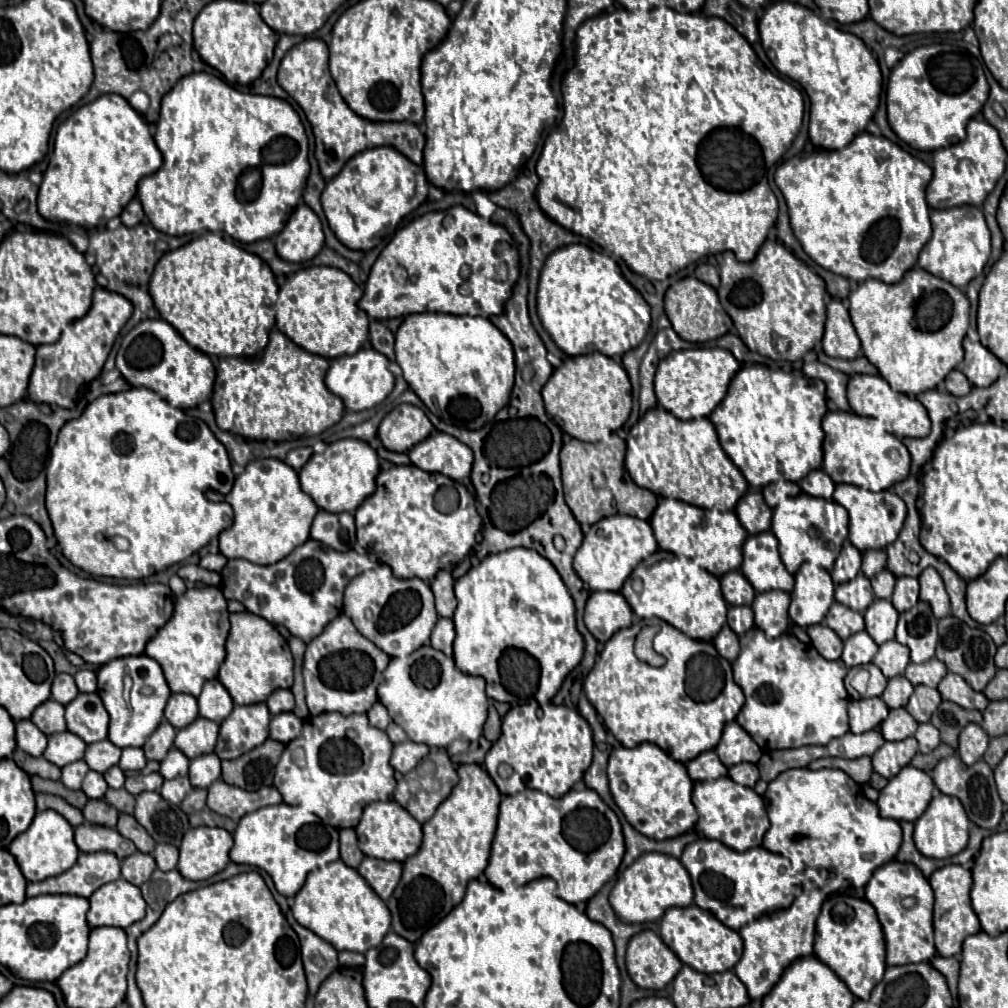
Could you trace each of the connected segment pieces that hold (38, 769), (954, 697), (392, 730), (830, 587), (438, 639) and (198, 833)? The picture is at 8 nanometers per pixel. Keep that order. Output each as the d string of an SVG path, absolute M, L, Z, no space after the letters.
M14 750L12 760L30 776L40 776L46 780L60 780L60 768L50 764L46 758L32 758L22 750Z
M948 672L942 678L942 682L938 684L938 692L940 692L942 700L950 700L950 702L954 702L954 704L958 704L960 708L966 708L966 710L984 712L984 708L988 704L988 698L982 692L972 690L962 676L952 674L952 672Z
M390 722L390 728L386 728L386 734L392 740L392 744L400 744L400 742L406 742L408 740L406 732L400 726L396 726L394 722Z
M802 564L794 574L796 586L790 592L790 622L800 628L820 624L834 602L834 582L830 574L812 564Z
M440 618L432 630L432 648L444 652L446 656L452 656L452 642L454 642L454 622L450 618Z
M192 828L182 838L176 868L186 876L186 880L208 880L226 868L230 862L230 848L232 834L224 828Z

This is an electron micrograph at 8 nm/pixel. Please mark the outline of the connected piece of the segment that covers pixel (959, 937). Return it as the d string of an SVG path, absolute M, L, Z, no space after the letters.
M948 864L940 870L936 870L928 878L936 902L934 902L934 940L936 950L940 956L958 956L962 952L962 942L970 934L980 932L980 922L970 906L970 888L972 888L972 874L964 866Z

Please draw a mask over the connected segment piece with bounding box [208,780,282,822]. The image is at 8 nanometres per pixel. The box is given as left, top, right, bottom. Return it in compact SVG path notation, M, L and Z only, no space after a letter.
M216 780L208 788L208 808L220 816L228 816L234 822L238 822L244 814L250 814L258 808L280 804L280 802L282 802L282 796L274 786L248 792L248 790L230 786L224 780Z

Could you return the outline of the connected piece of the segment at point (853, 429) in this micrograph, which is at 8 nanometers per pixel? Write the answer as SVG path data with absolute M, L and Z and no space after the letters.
M828 412L822 420L822 430L826 432L824 440L824 464L822 470L834 480L834 484L854 484L872 492L888 490L896 482L902 482L910 472L910 454L900 438L886 432L884 424L876 418L864 418L854 412Z

